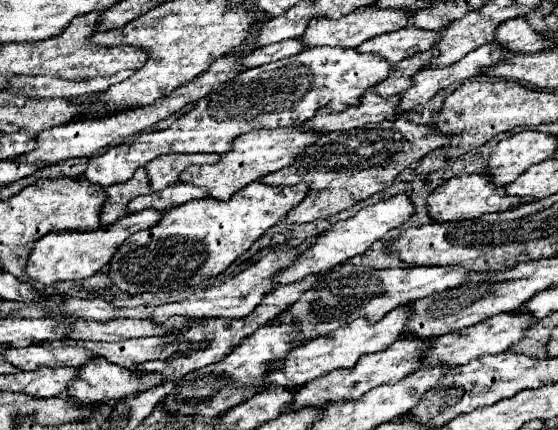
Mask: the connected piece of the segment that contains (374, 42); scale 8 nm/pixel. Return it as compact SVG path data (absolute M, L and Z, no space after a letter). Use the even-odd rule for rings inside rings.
M409 26L409 28L401 28L395 32L371 38L369 42L357 46L357 50L359 52L377 52L377 54L385 56L385 60L389 60L391 64L397 64L397 62L409 58L411 54L431 50L439 40L441 40L441 32L429 32L429 30Z

